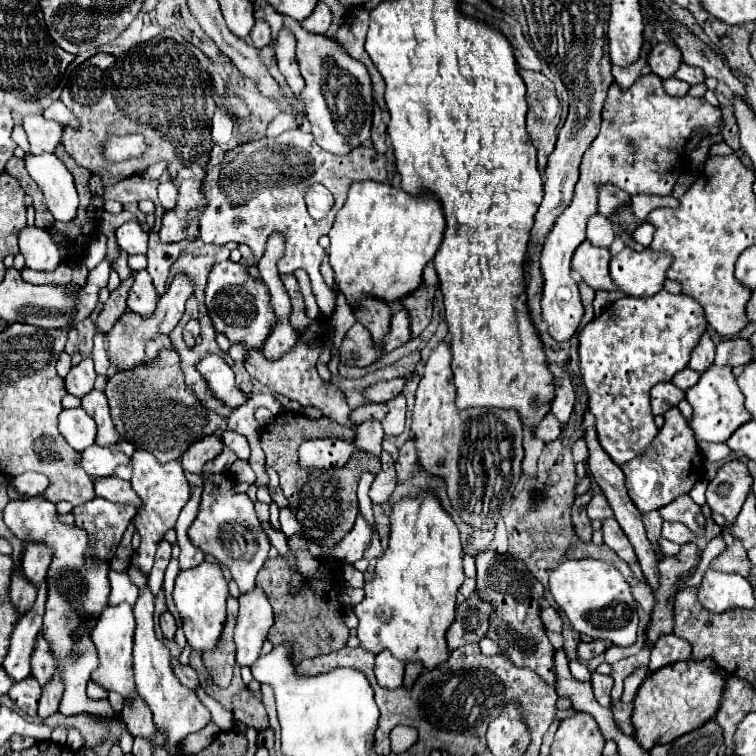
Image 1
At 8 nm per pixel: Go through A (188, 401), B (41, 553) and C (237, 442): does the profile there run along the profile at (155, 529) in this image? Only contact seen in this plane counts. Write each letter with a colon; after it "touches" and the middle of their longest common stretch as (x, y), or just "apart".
A: touches (156, 457)
B: apart
C: apart

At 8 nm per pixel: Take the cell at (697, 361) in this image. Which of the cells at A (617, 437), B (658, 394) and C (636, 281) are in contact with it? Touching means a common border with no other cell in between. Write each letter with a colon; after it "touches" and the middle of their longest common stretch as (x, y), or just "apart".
A: touches (695, 345)
B: apart
C: apart

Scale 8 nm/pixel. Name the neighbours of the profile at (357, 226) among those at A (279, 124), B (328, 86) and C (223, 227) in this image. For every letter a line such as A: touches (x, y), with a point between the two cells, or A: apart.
A: apart
B: apart
C: touches (347, 195)

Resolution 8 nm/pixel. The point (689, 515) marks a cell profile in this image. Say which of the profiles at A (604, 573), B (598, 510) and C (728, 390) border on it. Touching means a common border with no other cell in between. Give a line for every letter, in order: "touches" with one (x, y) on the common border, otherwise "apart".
A: apart
B: apart
C: apart

